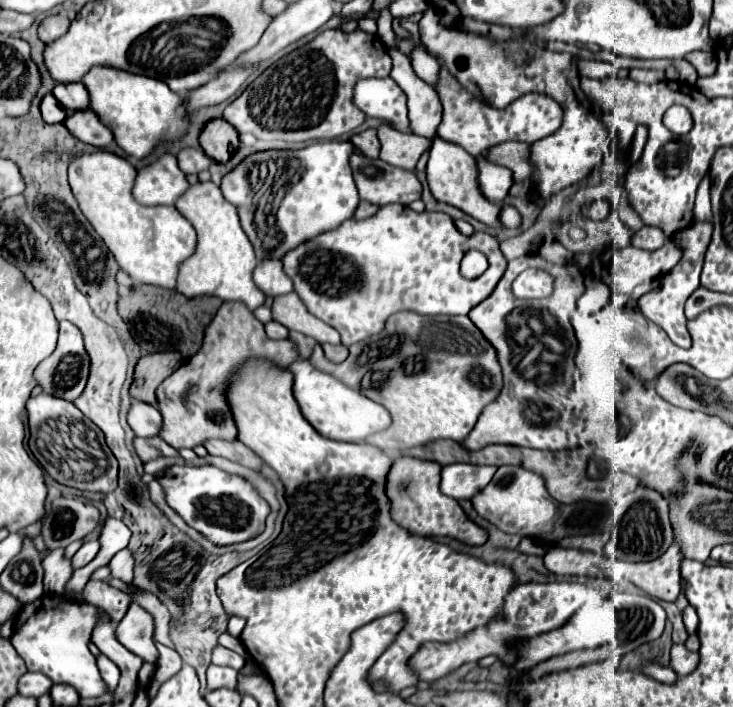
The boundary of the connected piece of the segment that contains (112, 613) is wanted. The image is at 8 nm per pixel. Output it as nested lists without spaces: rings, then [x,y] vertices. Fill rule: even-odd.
[[[90,580],[82,590],[82,594],[90,604],[102,608],[112,618],[114,624],[118,624],[124,618],[132,602],[128,594],[112,588],[108,582],[96,582],[96,580]]]

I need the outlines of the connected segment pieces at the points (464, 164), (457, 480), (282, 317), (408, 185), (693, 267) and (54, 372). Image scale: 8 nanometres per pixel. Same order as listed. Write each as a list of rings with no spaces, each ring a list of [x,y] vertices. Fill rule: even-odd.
[[[434,138],[432,140],[432,148],[430,148],[430,158],[428,158],[428,166],[426,166],[426,174],[428,174],[428,186],[432,196],[438,202],[446,202],[450,206],[460,208],[462,212],[470,214],[472,218],[476,218],[478,222],[484,222],[492,228],[500,228],[500,206],[492,204],[490,200],[486,200],[484,196],[480,196],[478,188],[476,188],[476,158],[472,154],[468,154],[462,146],[446,142],[442,138]],[[438,162],[444,164],[438,164]]]
[[[448,464],[442,468],[440,490],[456,500],[470,500],[478,494],[494,476],[496,468],[492,466],[474,466],[474,464]]]
[[[296,292],[288,296],[278,296],[272,306],[272,316],[276,322],[284,324],[288,330],[298,330],[306,336],[312,336],[320,344],[324,342],[340,344],[340,334],[332,326],[328,326],[326,322],[310,314],[308,308],[304,308],[304,302],[300,300]]]
[[[356,152],[352,156],[352,172],[360,198],[376,206],[394,202],[408,206],[422,196],[422,184],[414,172],[382,162],[380,158],[368,158]]]
[[[696,222],[692,224],[692,228],[684,228],[674,236],[674,244],[682,250],[682,258],[680,262],[672,268],[672,272],[668,272],[666,276],[662,276],[660,284],[646,292],[640,300],[637,301],[642,314],[658,324],[660,328],[664,328],[664,332],[670,336],[670,340],[682,348],[690,346],[690,334],[686,330],[686,316],[684,316],[684,304],[690,298],[690,294],[700,286],[700,272],[702,272],[702,264],[704,264],[704,254],[706,248],[710,244],[710,234],[712,234],[712,224],[708,222]]]
[[[60,322],[60,338],[58,338],[58,346],[56,346],[54,354],[48,356],[44,362],[40,362],[34,372],[38,384],[44,388],[46,394],[72,402],[84,392],[88,374],[90,374],[90,356],[84,348],[84,338],[82,338],[80,328],[74,326],[72,322]]]

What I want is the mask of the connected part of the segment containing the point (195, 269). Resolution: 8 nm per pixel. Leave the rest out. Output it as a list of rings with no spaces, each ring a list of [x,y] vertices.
[[[198,182],[190,186],[180,200],[176,200],[176,208],[188,218],[198,234],[196,252],[180,266],[176,290],[188,298],[210,294],[222,300],[244,302],[250,310],[260,308],[266,302],[266,294],[252,280],[258,260],[248,236],[240,226],[236,208],[222,196],[222,190],[212,182]]]

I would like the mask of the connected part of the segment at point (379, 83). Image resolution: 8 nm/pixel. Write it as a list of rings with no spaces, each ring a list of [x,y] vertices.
[[[364,78],[354,86],[352,102],[366,116],[384,118],[400,132],[410,132],[406,96],[392,78]]]

